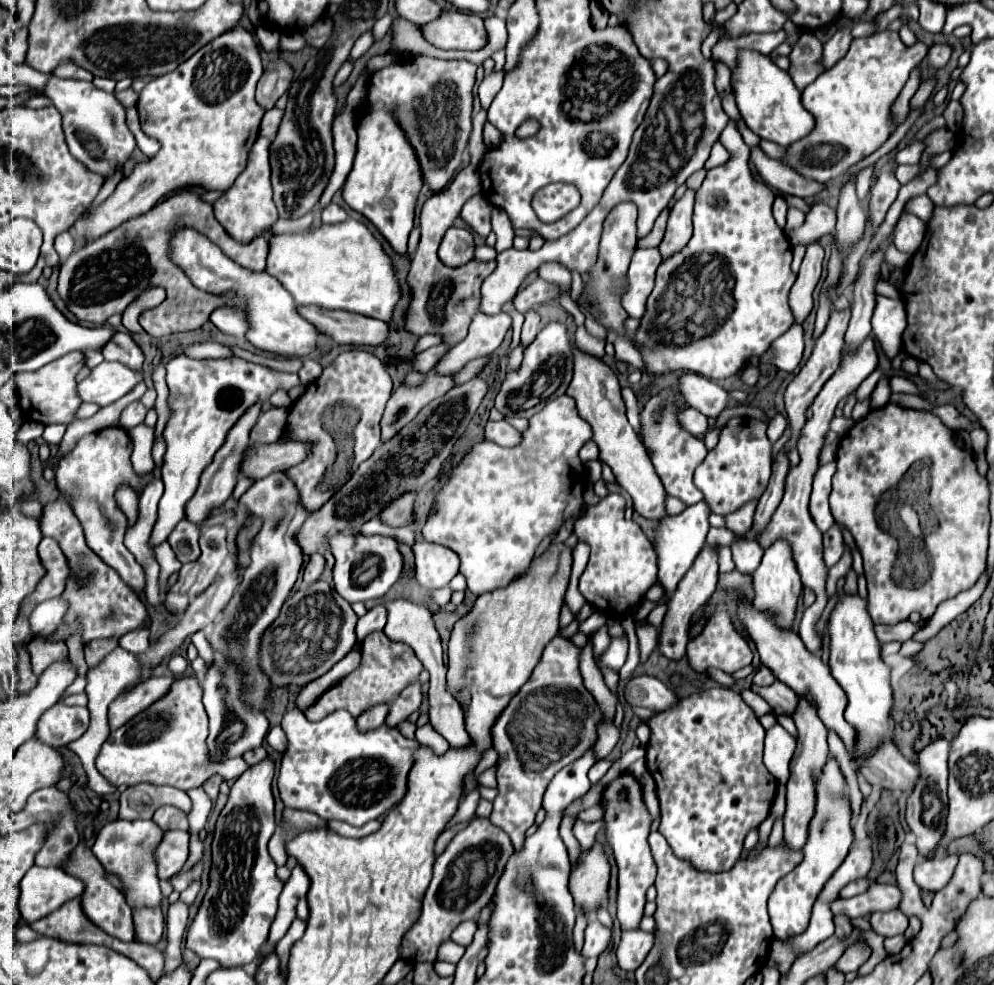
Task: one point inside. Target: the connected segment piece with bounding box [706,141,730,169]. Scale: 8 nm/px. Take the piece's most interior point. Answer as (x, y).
(719, 155)

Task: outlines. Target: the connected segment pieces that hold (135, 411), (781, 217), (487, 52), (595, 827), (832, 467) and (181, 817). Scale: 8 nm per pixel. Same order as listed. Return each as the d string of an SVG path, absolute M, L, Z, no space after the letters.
M134 401L130 403L122 415L120 415L120 425L140 425L144 423L144 417L146 417L146 407L140 403L140 401Z
M776 197L776 201L774 201L774 219L780 225L780 229L784 229L784 225L786 225L786 207L788 207L786 199Z
M490 15L484 19L484 27L486 27L486 45L478 51L468 51L468 55L472 55L472 63L476 65L482 65L488 57L492 57L496 51L504 49L506 47L506 41L508 41L508 31L506 31L506 21L498 15Z
M576 821L576 827L574 827L574 835L581 845L583 850L589 850L595 841L595 836L600 829L602 829L602 821L596 821L592 825L586 825L582 821Z
M824 463L818 467L818 473L814 475L812 493L810 493L810 505L808 511L812 513L812 519L816 521L816 527L824 533L834 525L834 517L830 513L828 495L830 495L830 479L836 473L836 463Z
M170 805L160 807L160 809L154 813L152 821L154 821L160 829L164 829L164 831L166 831L166 829L182 829L182 831L190 831L186 813L180 811L180 809L176 809L176 807L170 807Z

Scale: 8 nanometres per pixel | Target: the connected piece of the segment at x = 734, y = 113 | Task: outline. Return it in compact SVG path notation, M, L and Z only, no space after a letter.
M733 93L727 94L722 99L722 107L725 111L725 113L730 116L730 119L738 120L742 119L740 112L738 111L738 108L736 107L736 101L734 99Z

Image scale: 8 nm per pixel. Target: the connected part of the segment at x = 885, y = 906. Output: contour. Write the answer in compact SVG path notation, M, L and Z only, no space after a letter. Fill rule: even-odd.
M872 883L864 893L856 897L836 899L832 903L832 913L856 919L856 917L864 917L866 913L874 913L874 911L896 909L898 903L900 903L900 889L896 885Z

